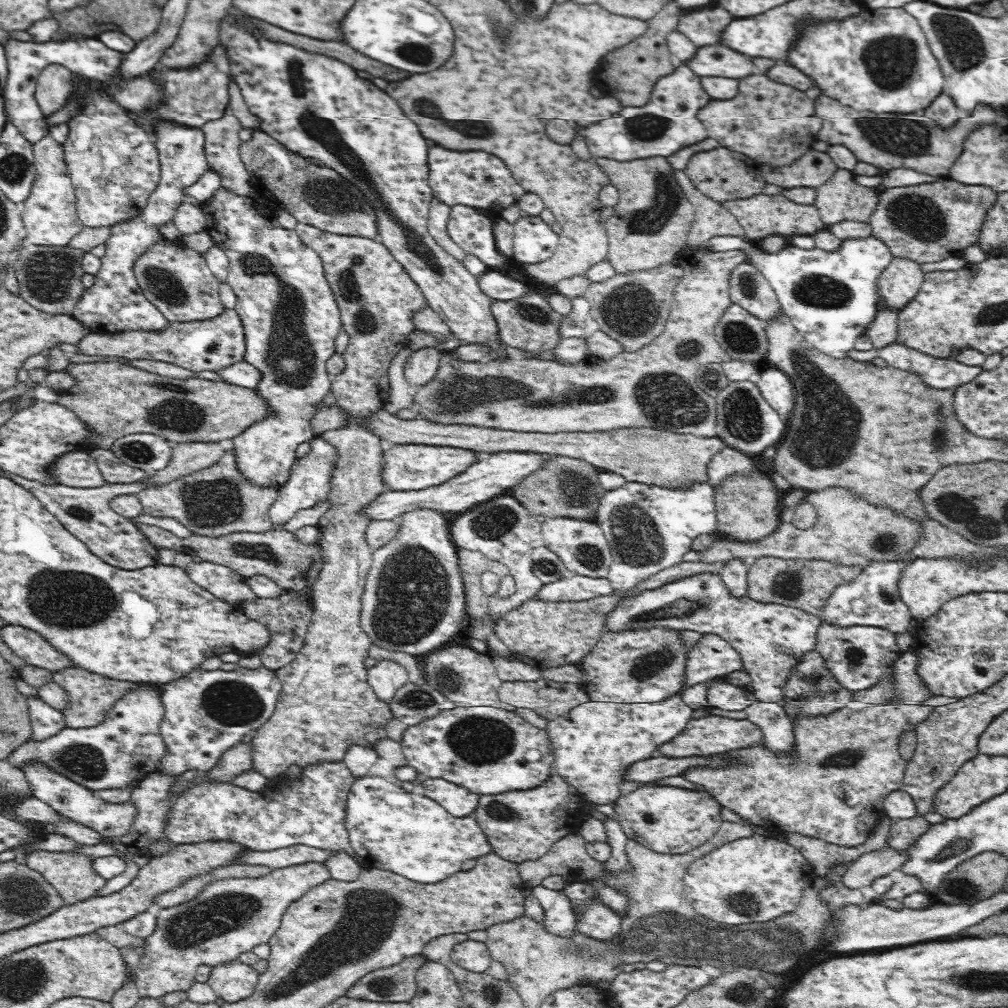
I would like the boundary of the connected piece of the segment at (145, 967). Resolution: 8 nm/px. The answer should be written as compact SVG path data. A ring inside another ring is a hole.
M305 862L271 869L260 878L226 878L210 882L200 894L186 902L156 909L156 930L141 943L140 965L134 970L139 995L143 998L164 998L168 992L187 991L195 983L197 971L204 970L206 966L214 968L222 963L236 962L240 953L248 952L272 938L291 902L298 901L304 893L331 878L332 873L325 862Z

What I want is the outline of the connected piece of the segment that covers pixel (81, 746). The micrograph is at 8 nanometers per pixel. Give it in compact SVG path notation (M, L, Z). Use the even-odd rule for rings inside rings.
M154 687L143 688L142 691L137 692L137 690L132 690L132 692L128 692L124 698L121 698L114 704L111 710L108 710L106 714L106 718L100 724L94 727L65 727L64 729L57 732L56 735L52 735L52 738L42 739L38 741L38 739L28 739L22 744L22 746L18 747L16 751L13 752L12 755L9 756L8 762L15 766L15 768L24 770L24 766L27 766L31 763L44 764L47 768L56 769L56 772L64 774L64 776L76 781L78 784L85 786L86 788L96 790L118 790L121 787L131 787L132 789L137 786L137 783L140 782L145 775L156 773L157 772L157 764L160 764L161 760L164 760L164 756L168 754L168 749L166 749L166 745L164 739L160 736L160 724L164 719L165 714L165 706L163 705L162 699L158 698L157 691Z

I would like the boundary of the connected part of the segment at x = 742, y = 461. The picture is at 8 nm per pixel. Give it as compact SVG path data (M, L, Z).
M732 447L714 454L707 466L707 484L716 488L724 477L729 474L744 471L749 473L759 469L757 457L750 457Z

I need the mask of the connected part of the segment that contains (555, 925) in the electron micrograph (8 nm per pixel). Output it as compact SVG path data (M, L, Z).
M538 885L530 888L529 891L542 907L544 920L539 923L548 934L560 938L572 938L578 934L577 918L573 914L572 904L568 896L565 896L563 889L554 890Z

